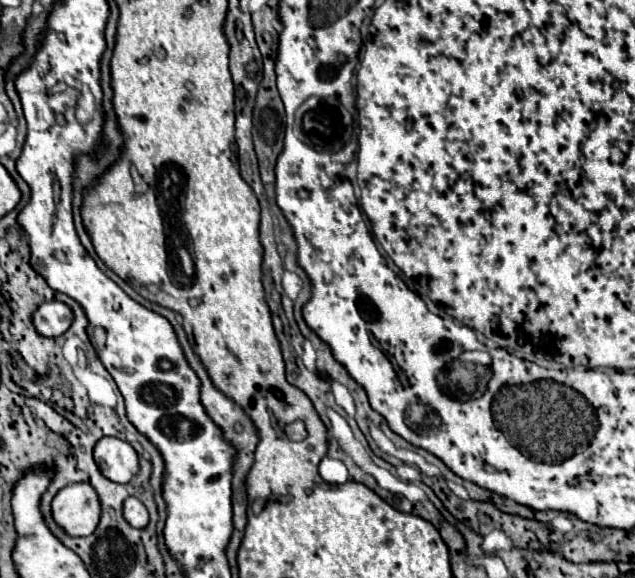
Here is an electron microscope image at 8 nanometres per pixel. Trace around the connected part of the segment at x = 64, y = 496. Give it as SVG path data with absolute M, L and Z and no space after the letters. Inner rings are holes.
M69 484L53 500L53 518L71 536L91 536L99 526L101 504L91 484Z

